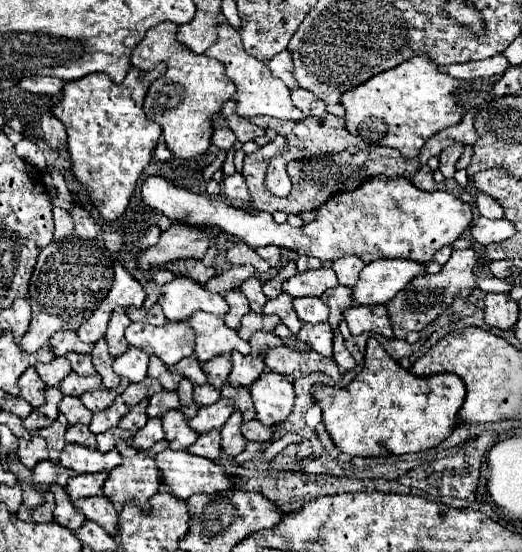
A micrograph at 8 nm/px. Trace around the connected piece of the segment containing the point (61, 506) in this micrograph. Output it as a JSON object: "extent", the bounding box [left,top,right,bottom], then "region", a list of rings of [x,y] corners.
{"extent":[49,485,85,531],"region":[[[53,485],[49,491],[51,491],[53,497],[55,497],[53,521],[59,523],[61,527],[67,527],[67,529],[71,529],[71,531],[77,531],[77,529],[83,525],[85,517],[83,517],[83,515],[75,509],[75,505],[69,501],[69,497],[65,495],[65,489],[63,489],[63,487]]]}

